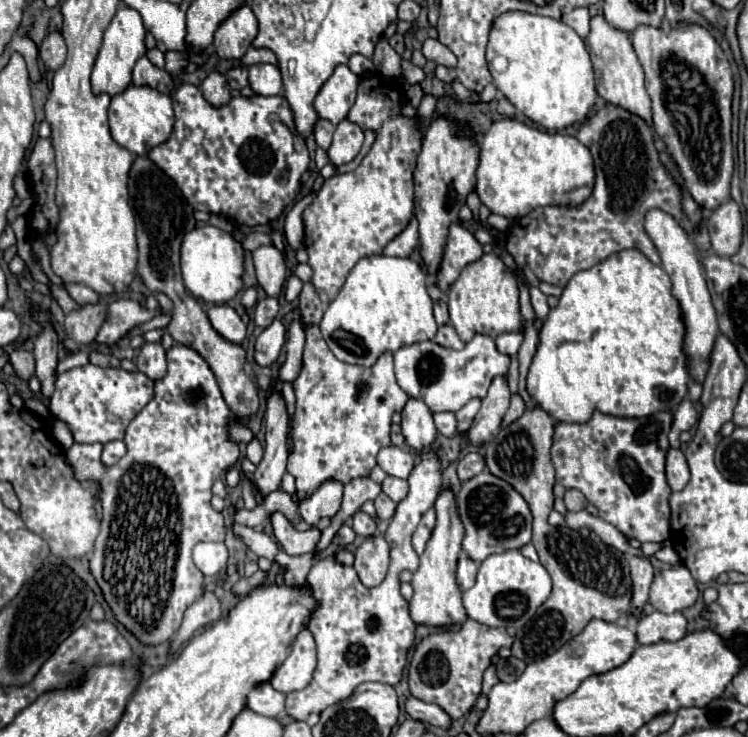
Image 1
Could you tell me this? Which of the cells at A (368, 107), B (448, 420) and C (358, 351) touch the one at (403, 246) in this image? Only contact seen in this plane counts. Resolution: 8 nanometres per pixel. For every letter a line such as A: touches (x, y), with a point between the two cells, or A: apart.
A: touches (397, 235)
B: apart
C: touches (396, 256)

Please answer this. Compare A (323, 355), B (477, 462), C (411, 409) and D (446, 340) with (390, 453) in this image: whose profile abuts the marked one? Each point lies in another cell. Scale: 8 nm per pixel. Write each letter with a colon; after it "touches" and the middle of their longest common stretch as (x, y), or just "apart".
A: touches (380, 450)
B: apart
C: touches (409, 449)
D: apart

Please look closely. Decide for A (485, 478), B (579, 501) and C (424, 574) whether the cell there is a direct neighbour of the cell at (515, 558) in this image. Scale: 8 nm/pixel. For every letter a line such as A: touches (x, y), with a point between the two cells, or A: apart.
A: touches (499, 552)
B: apart
C: touches (463, 605)

